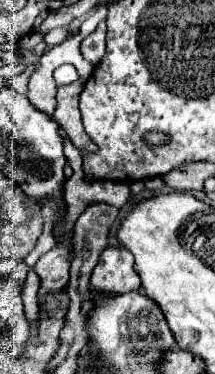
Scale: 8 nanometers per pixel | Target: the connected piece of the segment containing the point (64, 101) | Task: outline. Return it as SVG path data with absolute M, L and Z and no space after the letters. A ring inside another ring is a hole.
M77 80L67 86L57 88L57 110L53 118L61 122L63 130L67 132L67 138L73 142L73 146L85 154L93 152L95 146L91 138L85 134L83 124L81 124L81 114L79 114L79 94L83 90L83 80Z

